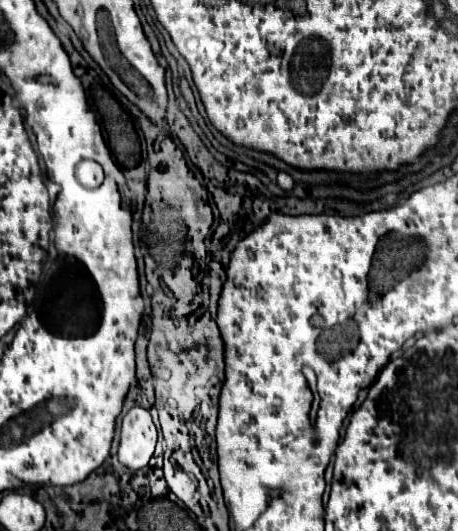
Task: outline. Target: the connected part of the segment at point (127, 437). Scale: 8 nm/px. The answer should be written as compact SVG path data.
M141 406L131 408L121 422L121 440L117 452L119 462L131 470L147 466L153 456L155 442L157 428L151 420L151 414Z

